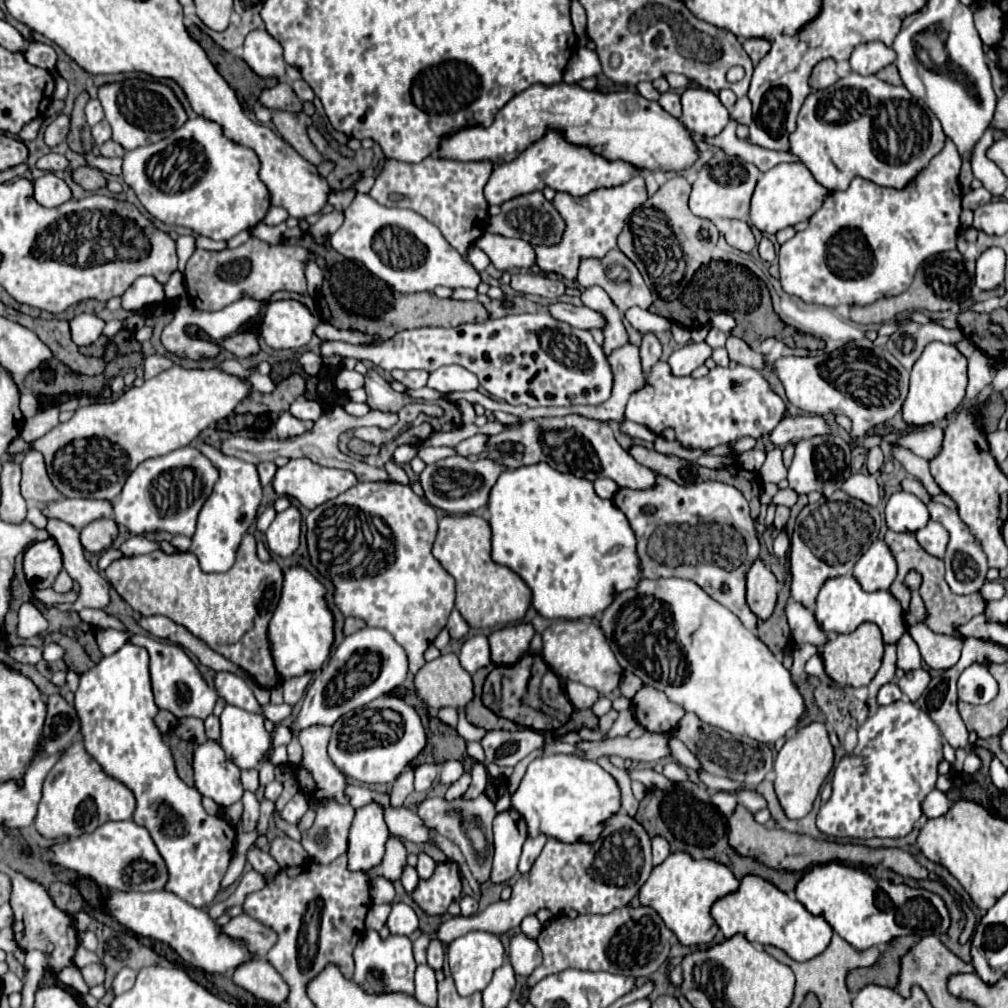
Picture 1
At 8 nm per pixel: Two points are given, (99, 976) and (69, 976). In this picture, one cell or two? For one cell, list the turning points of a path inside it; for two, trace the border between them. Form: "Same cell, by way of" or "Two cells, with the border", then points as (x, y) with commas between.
Two cells, with the border (79, 970), (80, 974), (83, 976), (83, 979), (85, 980), (85, 983), (91, 989)

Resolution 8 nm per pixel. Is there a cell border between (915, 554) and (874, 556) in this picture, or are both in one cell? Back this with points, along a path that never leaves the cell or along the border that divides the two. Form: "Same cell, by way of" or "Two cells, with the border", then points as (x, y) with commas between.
Two cells, with the border (884, 539), (887, 547), (889, 547), (889, 551), (894, 555), (897, 562), (897, 576), (891, 585), (890, 591)

